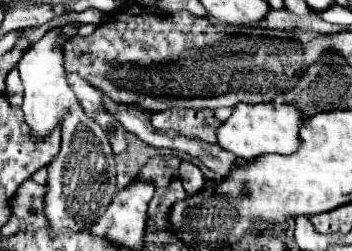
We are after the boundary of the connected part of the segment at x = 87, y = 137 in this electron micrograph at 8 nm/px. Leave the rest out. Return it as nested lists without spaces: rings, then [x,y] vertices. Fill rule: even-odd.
[[[67,24],[63,28],[49,30],[39,42],[35,42],[19,60],[17,68],[25,86],[25,122],[31,126],[33,138],[45,138],[49,130],[61,124],[63,140],[61,152],[49,164],[49,182],[47,182],[47,200],[45,214],[49,228],[53,232],[67,228],[71,232],[89,230],[93,222],[105,212],[111,198],[115,196],[115,156],[111,152],[105,132],[91,120],[85,118],[83,108],[79,106],[75,94],[71,92],[65,80],[63,50],[57,46],[59,38],[69,40],[75,36],[77,26]]]

